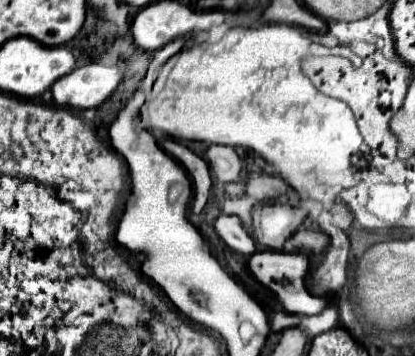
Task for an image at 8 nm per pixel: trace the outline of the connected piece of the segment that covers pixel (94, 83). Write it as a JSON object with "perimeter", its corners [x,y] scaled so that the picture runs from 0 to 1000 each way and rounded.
{"perimeter":[[[219,174],[157,208],[157,219],[142,219],[123,242],[128,281],[142,298],[166,298],[190,309],[229,303],[258,270],[267,270],[267,258],[287,242],[292,219],[296,208],[282,185]]]}

